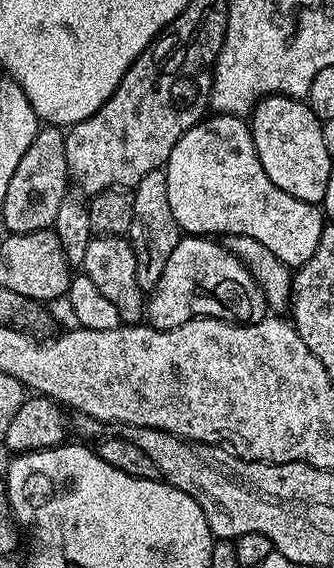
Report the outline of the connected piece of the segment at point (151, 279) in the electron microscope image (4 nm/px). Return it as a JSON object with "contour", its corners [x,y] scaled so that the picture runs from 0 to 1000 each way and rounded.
{"contour":[[[497,299],[452,301],[413,319],[392,338],[401,361],[401,389],[389,389],[389,403],[377,415],[401,438],[401,467],[413,467],[413,502],[434,516],[449,516],[461,502],[473,502],[473,488],[485,488],[485,472],[509,445],[521,445],[521,431],[545,419],[533,389],[521,389],[521,373],[509,370],[509,347],[497,333]]]}

